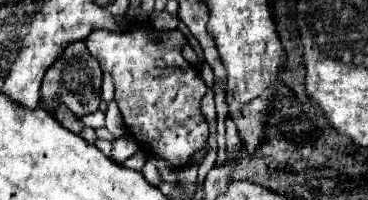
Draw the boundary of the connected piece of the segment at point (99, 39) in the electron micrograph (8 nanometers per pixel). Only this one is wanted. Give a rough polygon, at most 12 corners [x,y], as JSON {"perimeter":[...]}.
{"perimeter":[[178,30],[86,38],[138,144],[184,168],[206,94]]}

